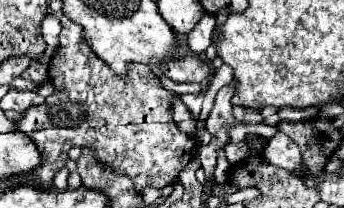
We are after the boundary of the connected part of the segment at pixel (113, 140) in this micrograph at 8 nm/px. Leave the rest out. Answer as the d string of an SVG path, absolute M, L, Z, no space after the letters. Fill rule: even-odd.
M61 16L61 34L59 34L59 48L55 50L51 64L49 64L49 78L55 86L55 94L51 94L41 106L29 108L23 114L23 120L17 122L19 130L25 132L39 148L43 156L43 164L33 170L33 176L43 184L51 186L55 172L65 164L67 152L71 146L79 148L95 148L97 158L105 160L113 166L117 174L129 176L135 184L135 188L141 192L145 186L163 188L169 184L169 176L177 178L179 172L195 158L197 152L197 140L189 134L181 132L177 124L173 122L171 110L169 110L169 98L173 96L169 90L165 90L157 80L151 80L151 70L145 64L129 64L129 72L125 76L117 76L109 64L105 64L99 56L93 54L93 50L83 42L81 26L71 22L69 18ZM49 122L75 122L73 126L59 126Z

